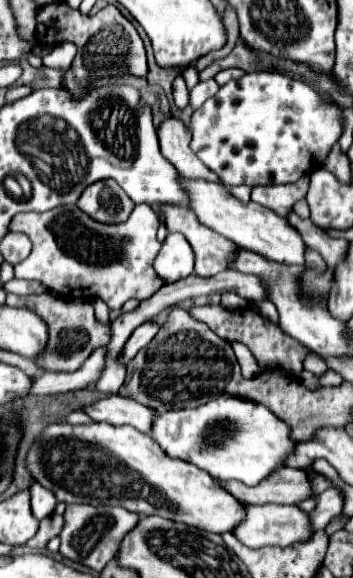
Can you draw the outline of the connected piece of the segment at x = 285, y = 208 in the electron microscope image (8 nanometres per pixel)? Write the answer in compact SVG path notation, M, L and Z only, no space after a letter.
M309 176L299 178L295 184L283 184L283 186L255 186L251 192L251 200L277 212L279 216L287 218L293 204L301 198L305 198L309 186Z

